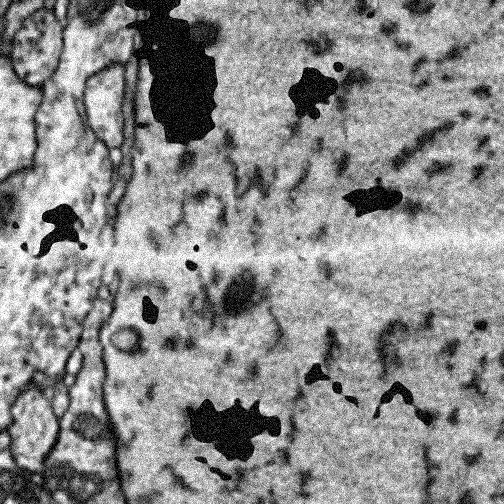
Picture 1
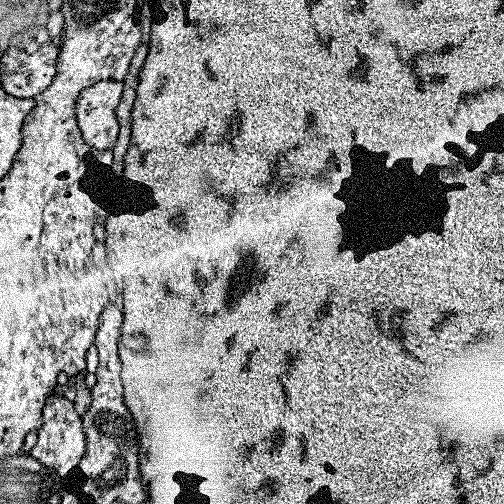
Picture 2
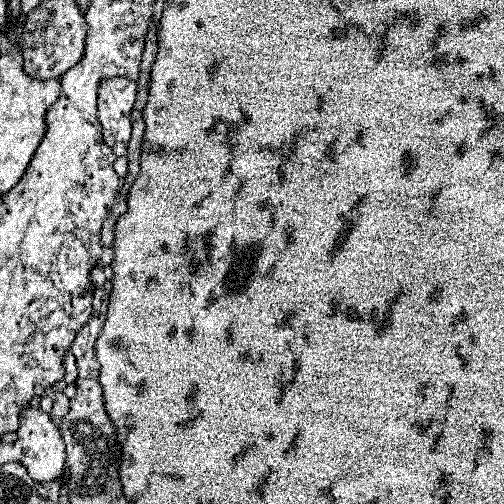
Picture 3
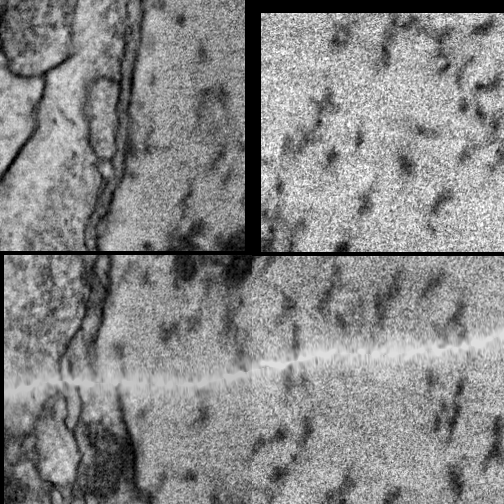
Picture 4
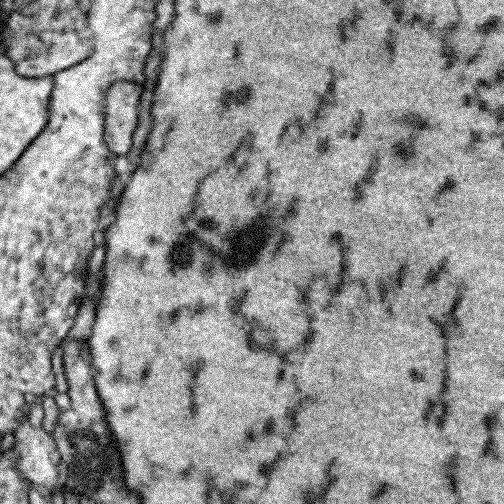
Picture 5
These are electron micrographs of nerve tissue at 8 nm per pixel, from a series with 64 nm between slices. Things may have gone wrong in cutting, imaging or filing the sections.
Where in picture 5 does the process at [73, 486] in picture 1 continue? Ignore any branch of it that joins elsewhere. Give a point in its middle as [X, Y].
[85, 442]

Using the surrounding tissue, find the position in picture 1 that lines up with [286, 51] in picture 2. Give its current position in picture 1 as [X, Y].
[278, 50]

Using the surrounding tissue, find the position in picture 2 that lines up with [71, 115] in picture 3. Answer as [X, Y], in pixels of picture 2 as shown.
[51, 124]

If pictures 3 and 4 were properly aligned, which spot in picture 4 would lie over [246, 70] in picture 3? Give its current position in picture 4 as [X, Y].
[229, 70]

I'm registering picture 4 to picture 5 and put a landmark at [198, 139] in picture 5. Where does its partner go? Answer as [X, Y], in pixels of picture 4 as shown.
[180, 139]

